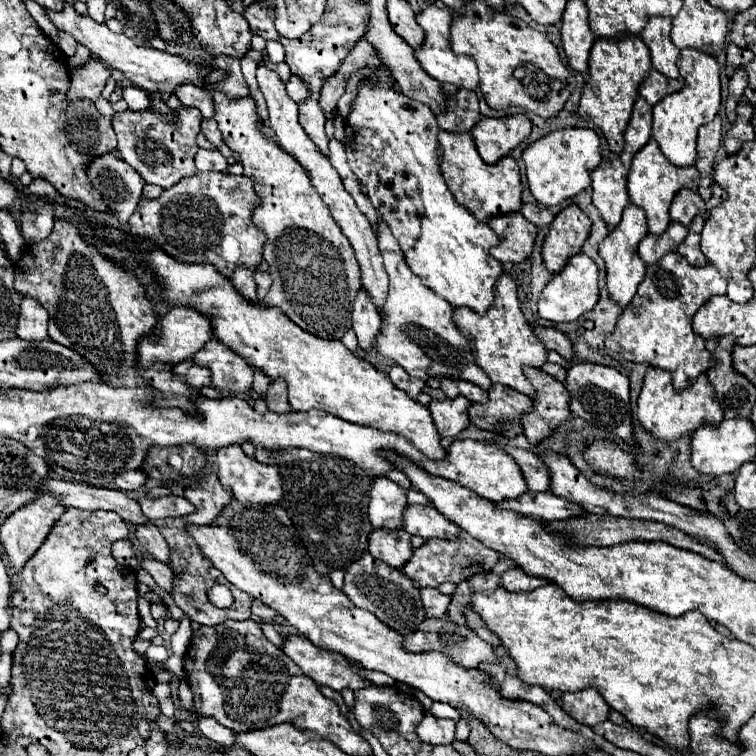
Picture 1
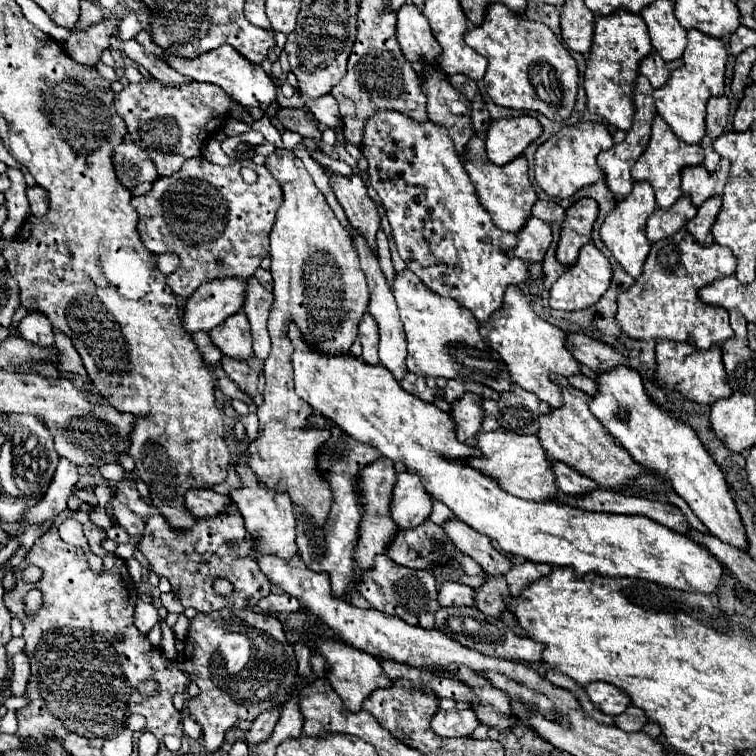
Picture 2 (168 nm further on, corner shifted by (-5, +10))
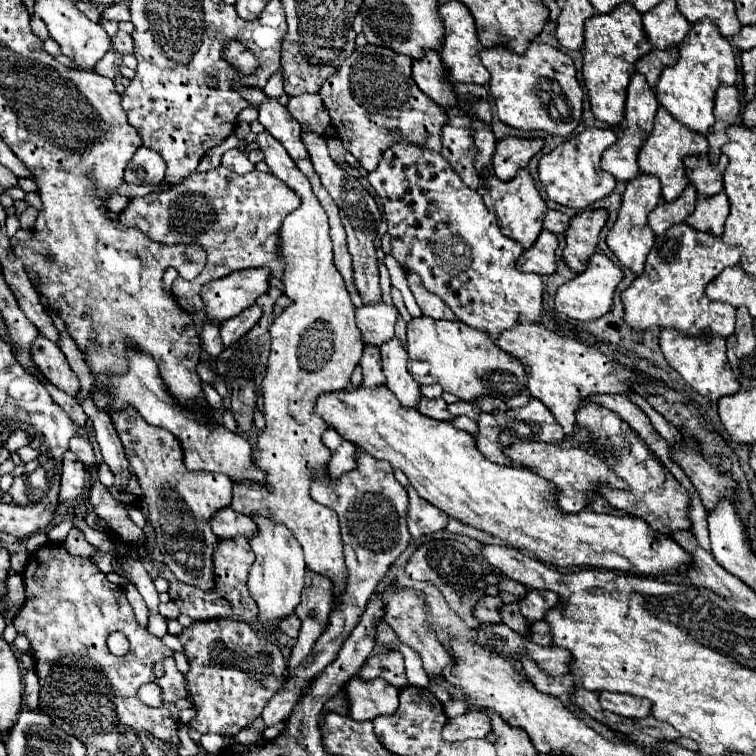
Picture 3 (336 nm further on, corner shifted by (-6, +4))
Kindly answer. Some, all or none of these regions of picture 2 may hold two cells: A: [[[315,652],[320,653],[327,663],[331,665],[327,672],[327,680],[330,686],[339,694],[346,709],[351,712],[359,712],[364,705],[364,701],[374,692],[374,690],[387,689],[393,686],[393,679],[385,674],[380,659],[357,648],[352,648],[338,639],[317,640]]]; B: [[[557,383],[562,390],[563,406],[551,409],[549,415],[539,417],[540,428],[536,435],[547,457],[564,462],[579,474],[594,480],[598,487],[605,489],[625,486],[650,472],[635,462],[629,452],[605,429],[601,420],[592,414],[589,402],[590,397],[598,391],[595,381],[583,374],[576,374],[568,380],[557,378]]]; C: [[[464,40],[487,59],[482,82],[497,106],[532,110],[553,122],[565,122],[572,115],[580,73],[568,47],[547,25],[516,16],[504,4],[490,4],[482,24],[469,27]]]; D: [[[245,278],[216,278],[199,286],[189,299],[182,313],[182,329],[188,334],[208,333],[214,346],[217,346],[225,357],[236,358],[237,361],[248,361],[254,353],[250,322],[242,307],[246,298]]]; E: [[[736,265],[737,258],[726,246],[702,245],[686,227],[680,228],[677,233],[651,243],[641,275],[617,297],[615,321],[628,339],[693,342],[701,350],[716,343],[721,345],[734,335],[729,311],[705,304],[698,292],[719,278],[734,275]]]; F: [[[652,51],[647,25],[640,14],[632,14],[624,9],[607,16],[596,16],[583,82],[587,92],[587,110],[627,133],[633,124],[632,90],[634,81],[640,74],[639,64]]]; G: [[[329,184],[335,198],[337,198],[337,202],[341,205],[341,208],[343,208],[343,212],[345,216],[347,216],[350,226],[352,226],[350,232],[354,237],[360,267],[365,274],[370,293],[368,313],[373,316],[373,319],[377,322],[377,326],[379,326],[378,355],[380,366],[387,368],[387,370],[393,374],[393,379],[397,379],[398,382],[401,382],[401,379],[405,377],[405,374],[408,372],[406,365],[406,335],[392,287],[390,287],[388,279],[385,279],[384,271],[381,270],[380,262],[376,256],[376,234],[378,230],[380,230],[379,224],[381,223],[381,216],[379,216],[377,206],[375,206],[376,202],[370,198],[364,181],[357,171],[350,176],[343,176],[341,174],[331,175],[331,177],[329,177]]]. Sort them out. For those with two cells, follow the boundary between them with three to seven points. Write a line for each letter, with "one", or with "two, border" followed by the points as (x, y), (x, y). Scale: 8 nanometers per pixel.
A: one
B: two, border (565, 381), (578, 388), (590, 396)
C: one
D: two, border (241, 309), (213, 327), (208, 333)
E: one
F: one
G: two, border (352, 227), (363, 236), (364, 241), (375, 253)

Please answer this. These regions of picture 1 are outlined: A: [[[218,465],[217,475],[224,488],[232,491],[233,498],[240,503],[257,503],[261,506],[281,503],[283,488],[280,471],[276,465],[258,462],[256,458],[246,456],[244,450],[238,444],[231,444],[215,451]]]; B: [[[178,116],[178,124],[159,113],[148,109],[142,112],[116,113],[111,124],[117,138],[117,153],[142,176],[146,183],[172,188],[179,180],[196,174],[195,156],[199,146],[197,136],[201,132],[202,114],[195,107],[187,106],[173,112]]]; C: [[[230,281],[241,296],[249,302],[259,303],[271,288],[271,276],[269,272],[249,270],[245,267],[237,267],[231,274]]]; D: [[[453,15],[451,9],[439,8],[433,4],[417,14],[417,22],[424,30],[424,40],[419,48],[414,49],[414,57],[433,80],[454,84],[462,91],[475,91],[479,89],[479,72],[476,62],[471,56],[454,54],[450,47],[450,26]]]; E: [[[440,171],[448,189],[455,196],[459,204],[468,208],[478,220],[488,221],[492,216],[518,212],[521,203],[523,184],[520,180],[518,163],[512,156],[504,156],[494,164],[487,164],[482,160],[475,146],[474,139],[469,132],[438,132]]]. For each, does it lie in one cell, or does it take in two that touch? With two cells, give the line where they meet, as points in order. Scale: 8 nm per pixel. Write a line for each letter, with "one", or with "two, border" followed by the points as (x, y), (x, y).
A: one
B: one
C: two, border (253, 271), (252, 276), (255, 283), (256, 297), (259, 300)
D: one
E: one

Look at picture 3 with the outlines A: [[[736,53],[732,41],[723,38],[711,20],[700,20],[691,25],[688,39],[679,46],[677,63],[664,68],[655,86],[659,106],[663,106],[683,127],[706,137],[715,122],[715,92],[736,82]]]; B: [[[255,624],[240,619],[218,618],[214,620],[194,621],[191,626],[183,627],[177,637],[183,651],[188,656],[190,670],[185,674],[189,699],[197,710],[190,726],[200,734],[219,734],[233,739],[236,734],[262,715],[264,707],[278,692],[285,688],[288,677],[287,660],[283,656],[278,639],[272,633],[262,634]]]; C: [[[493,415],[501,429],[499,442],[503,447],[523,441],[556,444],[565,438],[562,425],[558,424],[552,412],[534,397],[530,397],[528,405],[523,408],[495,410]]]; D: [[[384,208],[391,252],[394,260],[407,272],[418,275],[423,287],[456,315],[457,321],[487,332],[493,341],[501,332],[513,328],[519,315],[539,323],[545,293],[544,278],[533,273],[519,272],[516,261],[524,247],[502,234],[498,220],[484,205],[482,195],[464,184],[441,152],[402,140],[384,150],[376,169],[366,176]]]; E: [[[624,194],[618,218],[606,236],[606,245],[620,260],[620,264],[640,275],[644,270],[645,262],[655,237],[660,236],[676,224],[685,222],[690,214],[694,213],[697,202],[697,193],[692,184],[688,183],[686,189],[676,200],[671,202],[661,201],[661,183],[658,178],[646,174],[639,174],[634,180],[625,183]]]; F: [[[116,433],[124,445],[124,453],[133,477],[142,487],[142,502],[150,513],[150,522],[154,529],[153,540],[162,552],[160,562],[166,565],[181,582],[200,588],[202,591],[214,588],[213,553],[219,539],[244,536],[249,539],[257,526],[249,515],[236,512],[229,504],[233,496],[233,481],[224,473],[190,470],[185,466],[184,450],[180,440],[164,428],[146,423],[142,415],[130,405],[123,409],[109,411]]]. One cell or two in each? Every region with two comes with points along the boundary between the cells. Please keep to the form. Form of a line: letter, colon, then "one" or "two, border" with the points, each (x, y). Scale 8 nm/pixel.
A: one
B: one
C: one
D: one
E: two, border (661, 201), (647, 216), (647, 224), (655, 236)
F: two, border (228, 505), (220, 507), (208, 521), (210, 528), (219, 538)

